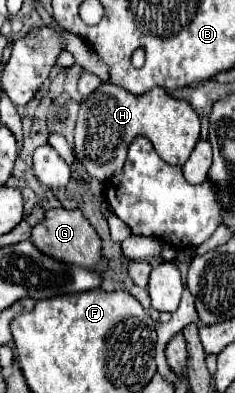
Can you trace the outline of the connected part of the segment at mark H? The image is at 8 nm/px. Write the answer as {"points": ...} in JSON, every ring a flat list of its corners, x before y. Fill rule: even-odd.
{"points":[[102,83,80,103,74,129,74,153,90,177,108,181,120,175,128,145,138,135,148,137,156,153,166,163,182,167,188,161,194,145,198,143,200,119,184,99,170,97,162,87,154,87,148,93,134,95,126,89,120,89,120,85]]}

